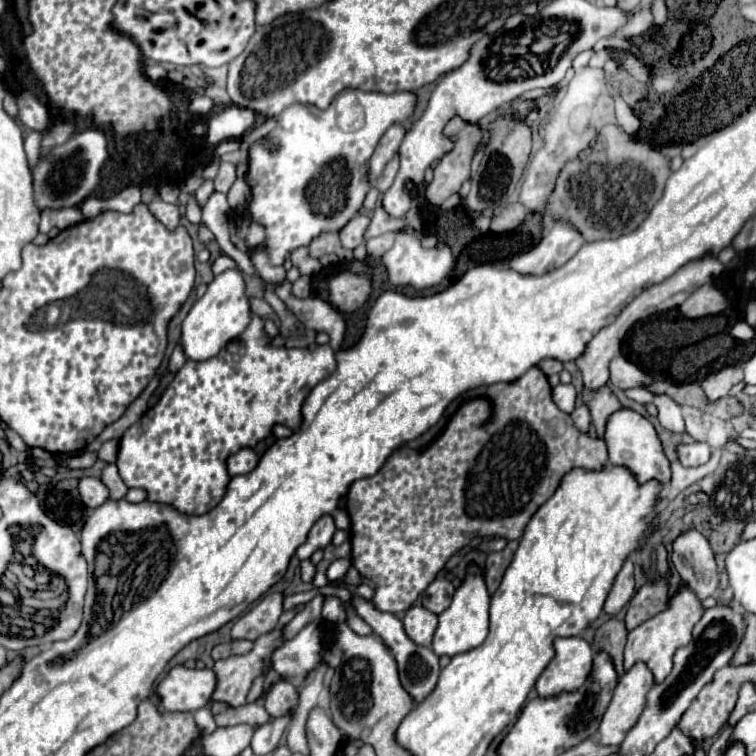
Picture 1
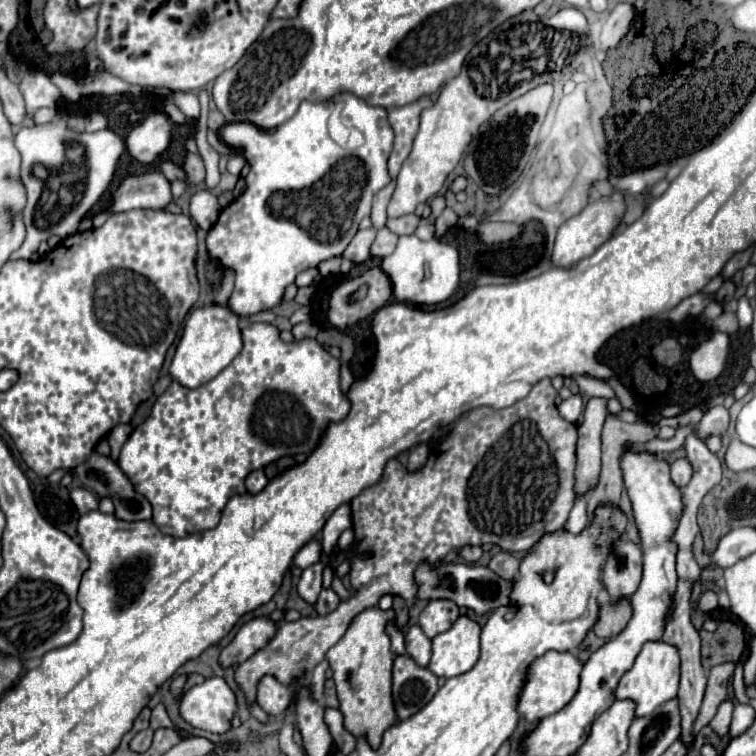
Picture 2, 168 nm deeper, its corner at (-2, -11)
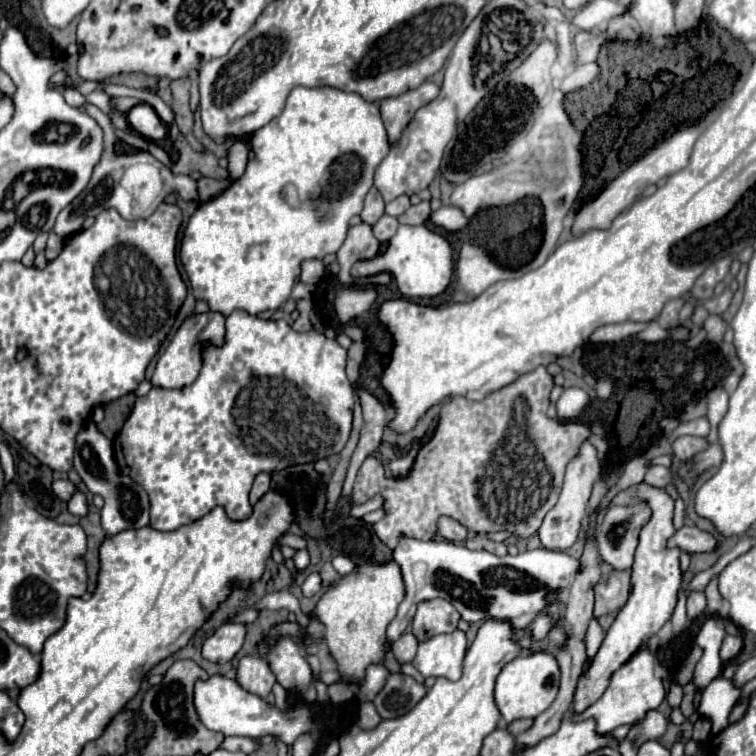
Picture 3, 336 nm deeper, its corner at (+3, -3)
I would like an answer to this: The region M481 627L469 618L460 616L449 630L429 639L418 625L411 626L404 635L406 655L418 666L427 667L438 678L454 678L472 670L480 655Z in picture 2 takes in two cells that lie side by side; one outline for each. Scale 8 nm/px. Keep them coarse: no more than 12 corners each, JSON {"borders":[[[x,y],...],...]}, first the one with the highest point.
{"borders":[[[460,616],[432,638],[427,668],[438,678],[472,670],[481,627]],[[414,625],[404,635],[406,655],[418,666],[431,660],[432,639]]]}

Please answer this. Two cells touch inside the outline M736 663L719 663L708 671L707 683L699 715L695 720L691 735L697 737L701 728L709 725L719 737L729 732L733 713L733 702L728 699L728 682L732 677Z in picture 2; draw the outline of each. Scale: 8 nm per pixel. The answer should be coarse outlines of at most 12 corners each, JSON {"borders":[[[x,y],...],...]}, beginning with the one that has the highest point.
{"borders":[[[736,663],[708,671],[699,715],[691,735],[697,737],[728,699],[728,682]],[[725,699],[708,724],[717,736],[729,732],[733,702]]]}

